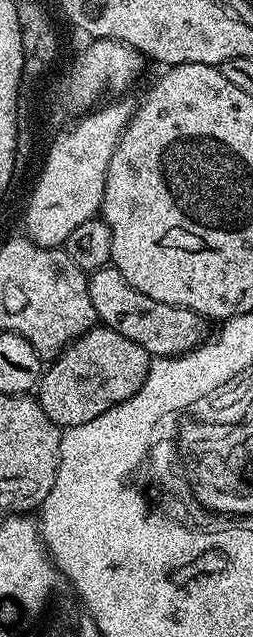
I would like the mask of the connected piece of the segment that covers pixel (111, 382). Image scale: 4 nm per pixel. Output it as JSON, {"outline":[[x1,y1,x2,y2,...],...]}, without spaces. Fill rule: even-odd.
{"outline":[[96,324,49,363,36,387,38,403,58,426,88,424,100,412,136,396,148,376,151,361,152,355,136,340]]}

